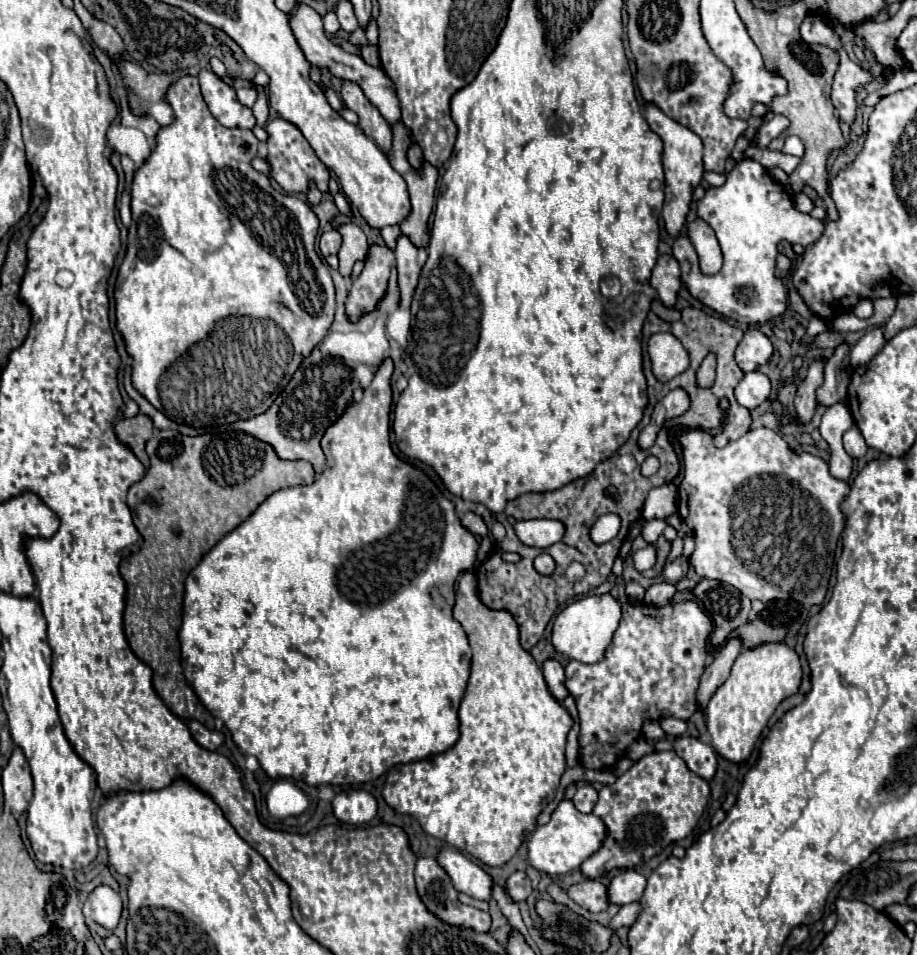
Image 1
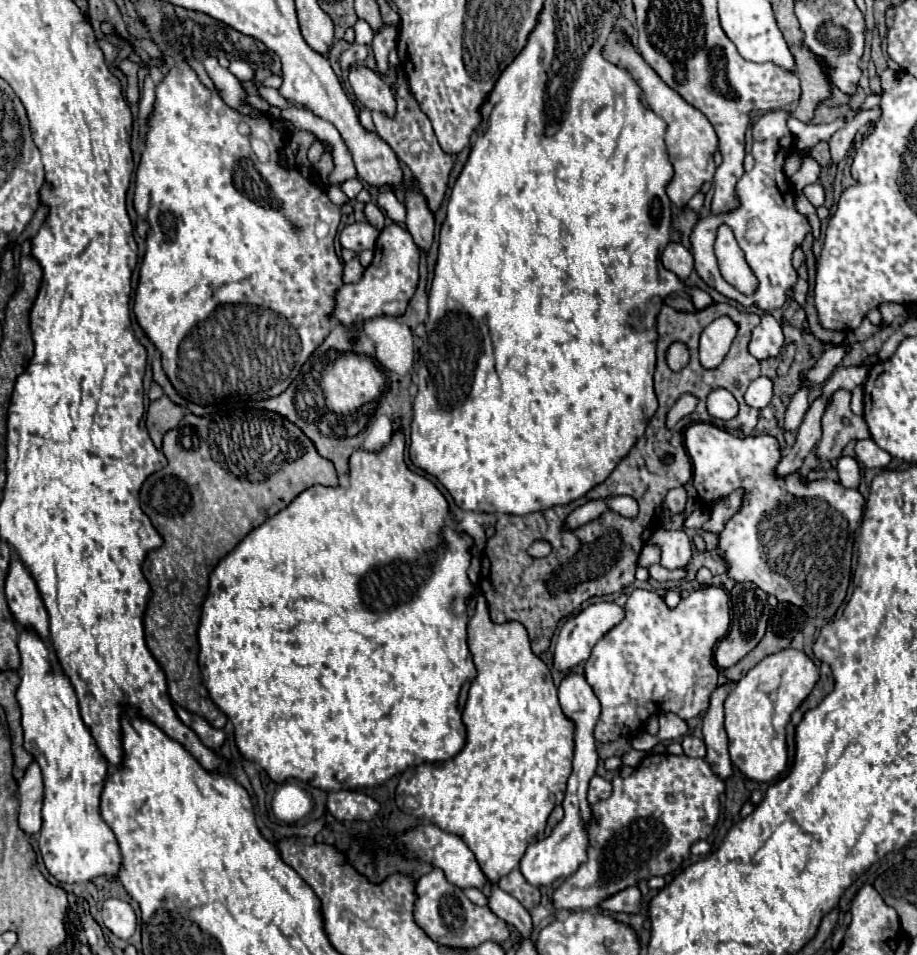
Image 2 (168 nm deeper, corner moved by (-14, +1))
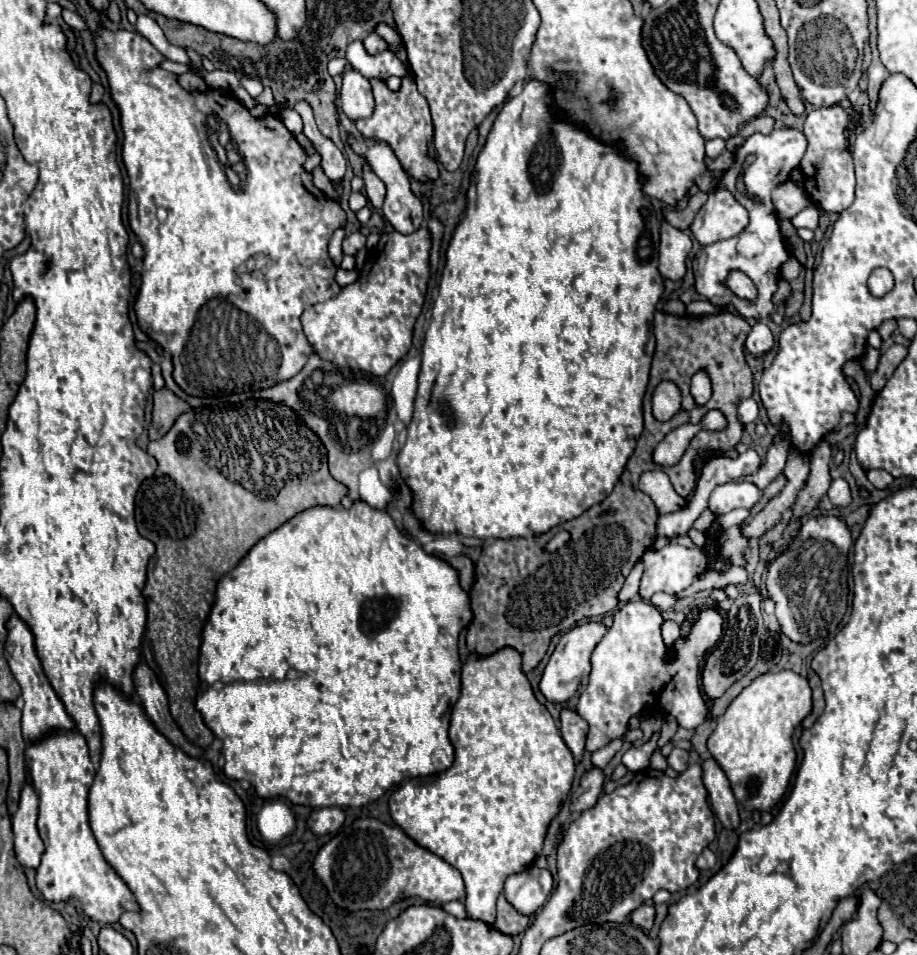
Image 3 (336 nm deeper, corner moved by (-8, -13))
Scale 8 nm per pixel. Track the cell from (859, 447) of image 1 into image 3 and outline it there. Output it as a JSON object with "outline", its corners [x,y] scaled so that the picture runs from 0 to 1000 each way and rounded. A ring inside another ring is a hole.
{"outline":[[[942,491],[942,497],[955,512],[966,512],[973,506],[973,497],[964,491]]]}

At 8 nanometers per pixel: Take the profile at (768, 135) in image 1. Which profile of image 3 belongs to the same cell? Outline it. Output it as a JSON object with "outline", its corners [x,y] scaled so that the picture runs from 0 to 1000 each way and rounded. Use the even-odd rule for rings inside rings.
{"outline":[[[844,135],[840,141],[824,139],[824,141],[816,143],[814,150],[803,158],[800,173],[785,187],[785,194],[794,196],[794,200],[800,206],[805,206],[805,213],[809,217],[814,217],[814,221],[818,225],[818,234],[814,236],[814,240],[807,246],[803,246],[798,250],[781,252],[781,254],[763,261],[763,265],[759,267],[759,271],[755,275],[757,290],[759,290],[757,301],[763,309],[772,311],[776,317],[781,317],[785,321],[800,321],[803,328],[811,334],[818,334],[818,332],[838,334],[840,328],[844,326],[842,309],[848,303],[848,286],[851,286],[853,275],[857,275],[862,271],[862,265],[855,257],[855,250],[853,250],[853,244],[851,244],[851,238],[848,238],[848,227],[846,227],[846,221],[844,221],[844,215],[842,215],[842,200],[851,192],[862,187],[862,179],[872,173],[872,166],[877,164],[877,158],[879,158],[879,143],[868,135],[855,135],[855,137]],[[814,164],[822,164],[822,166],[811,177]],[[807,183],[809,183],[809,190],[811,190],[811,196],[814,196],[814,204],[803,198],[803,190],[805,190]],[[766,271],[768,271],[768,275],[763,275]],[[787,294],[796,305],[787,298]],[[824,301],[827,301],[827,305],[824,305]],[[824,309],[827,309],[827,313],[824,313]],[[811,315],[816,315],[816,317],[824,315],[824,317],[822,319],[811,319]]]}

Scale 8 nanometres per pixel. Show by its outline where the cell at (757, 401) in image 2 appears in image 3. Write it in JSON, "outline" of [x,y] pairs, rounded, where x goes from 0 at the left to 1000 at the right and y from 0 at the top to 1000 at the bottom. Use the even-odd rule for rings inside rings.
{"outline":[[[818,416],[818,418],[811,418],[807,424],[805,424],[805,439],[816,445],[820,441],[824,441],[827,437],[827,422]]]}

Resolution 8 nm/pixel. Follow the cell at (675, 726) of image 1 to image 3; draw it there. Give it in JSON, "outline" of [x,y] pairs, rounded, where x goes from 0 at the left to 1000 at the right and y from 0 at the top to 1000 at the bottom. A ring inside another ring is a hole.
{"outline":[[[715,765],[711,772],[709,772],[709,776],[704,776],[700,782],[696,782],[696,784],[685,784],[683,788],[680,788],[680,793],[678,793],[678,799],[687,805],[687,807],[698,807],[698,805],[702,805],[702,803],[707,803],[707,799],[709,799],[709,791],[711,791],[711,786],[715,784],[715,780],[718,780],[718,772],[720,772],[720,765]]]}

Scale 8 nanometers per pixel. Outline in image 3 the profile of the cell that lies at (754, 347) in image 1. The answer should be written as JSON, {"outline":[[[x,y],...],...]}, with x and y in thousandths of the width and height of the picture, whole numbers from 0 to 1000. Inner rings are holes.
{"outline":[[[824,338],[820,342],[816,355],[814,355],[814,368],[820,374],[829,376],[842,365],[842,361],[844,361],[844,353],[842,353],[842,347],[838,345],[838,340],[835,338]]]}

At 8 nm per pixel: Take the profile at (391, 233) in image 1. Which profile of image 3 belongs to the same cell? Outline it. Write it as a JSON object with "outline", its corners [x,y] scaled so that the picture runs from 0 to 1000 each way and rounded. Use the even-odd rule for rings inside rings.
{"outline":[[[399,169],[395,171],[395,187],[397,187],[397,192],[399,192],[399,206],[401,206],[403,215],[406,215],[408,219],[414,219],[417,213],[419,213],[421,196],[419,196],[419,192],[410,185],[410,181],[408,181],[406,175],[403,175],[403,171],[399,171]]]}

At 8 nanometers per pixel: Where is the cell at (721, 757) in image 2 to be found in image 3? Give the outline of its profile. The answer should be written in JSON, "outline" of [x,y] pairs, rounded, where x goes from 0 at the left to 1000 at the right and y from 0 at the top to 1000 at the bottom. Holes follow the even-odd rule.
{"outline":[[[772,793],[766,799],[766,818],[768,818],[768,824],[772,826],[776,849],[787,860],[787,864],[794,868],[805,866],[807,855],[805,855],[803,835],[796,826],[792,809],[787,807],[787,803],[781,799],[779,793]]]}

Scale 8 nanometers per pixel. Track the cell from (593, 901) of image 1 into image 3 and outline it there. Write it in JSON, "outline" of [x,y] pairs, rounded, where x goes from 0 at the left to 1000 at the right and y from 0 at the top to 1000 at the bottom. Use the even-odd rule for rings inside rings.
{"outline":[[[698,948],[696,952],[691,952],[691,954],[687,956],[687,966],[689,966],[689,969],[696,969],[696,971],[702,973],[702,975],[707,975],[707,973],[711,971],[711,966],[713,966],[713,950],[709,950],[709,948]]]}

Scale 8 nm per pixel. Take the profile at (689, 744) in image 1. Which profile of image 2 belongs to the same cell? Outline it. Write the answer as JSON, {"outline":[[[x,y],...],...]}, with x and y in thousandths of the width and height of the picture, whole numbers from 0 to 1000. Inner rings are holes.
{"outline":[[[748,770],[744,774],[744,782],[746,782],[746,791],[750,791],[750,793],[768,793],[770,791],[768,776],[757,770]]]}

